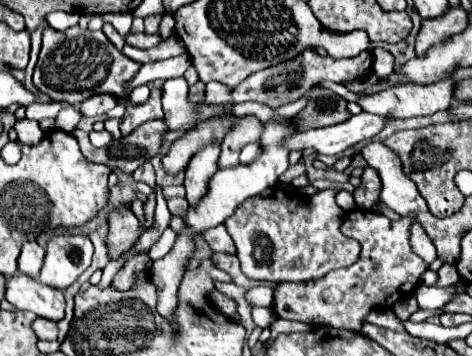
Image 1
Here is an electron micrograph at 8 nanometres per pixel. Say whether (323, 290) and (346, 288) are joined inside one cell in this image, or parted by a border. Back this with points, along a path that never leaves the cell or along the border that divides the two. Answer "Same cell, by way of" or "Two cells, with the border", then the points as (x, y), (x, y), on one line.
Same cell, by way of (328, 283)

